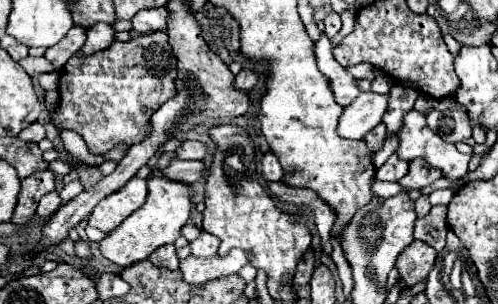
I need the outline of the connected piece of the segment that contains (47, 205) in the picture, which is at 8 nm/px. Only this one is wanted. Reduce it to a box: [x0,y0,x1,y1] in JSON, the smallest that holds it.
[38,191,62,219]

